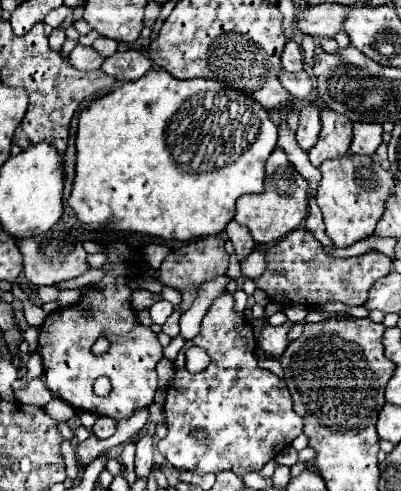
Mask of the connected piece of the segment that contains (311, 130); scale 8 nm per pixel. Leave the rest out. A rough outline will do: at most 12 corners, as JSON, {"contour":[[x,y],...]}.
{"contour":[[303,105],[295,139],[309,151],[319,137],[319,109]]}

